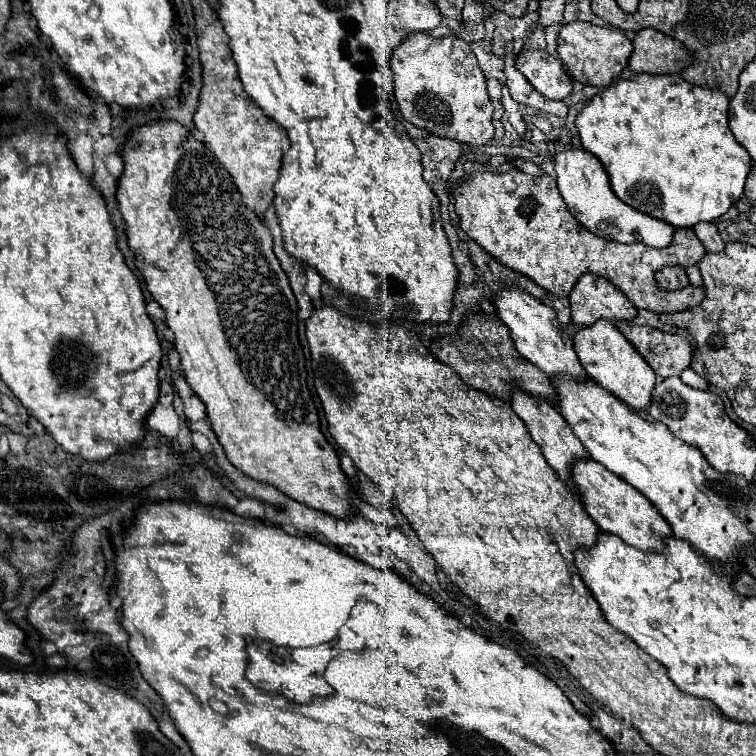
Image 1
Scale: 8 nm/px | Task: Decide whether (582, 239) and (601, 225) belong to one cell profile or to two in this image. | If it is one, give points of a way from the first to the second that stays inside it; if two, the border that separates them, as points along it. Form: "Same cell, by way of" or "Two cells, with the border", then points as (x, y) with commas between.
Two cells, with the border (566, 202), (571, 214), (580, 222), (580, 225), (593, 232), (593, 234), (623, 244), (637, 242)

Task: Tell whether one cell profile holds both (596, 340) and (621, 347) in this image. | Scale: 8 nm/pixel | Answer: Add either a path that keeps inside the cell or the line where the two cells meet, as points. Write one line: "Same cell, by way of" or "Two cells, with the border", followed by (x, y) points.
Same cell, by way of (609, 332)

